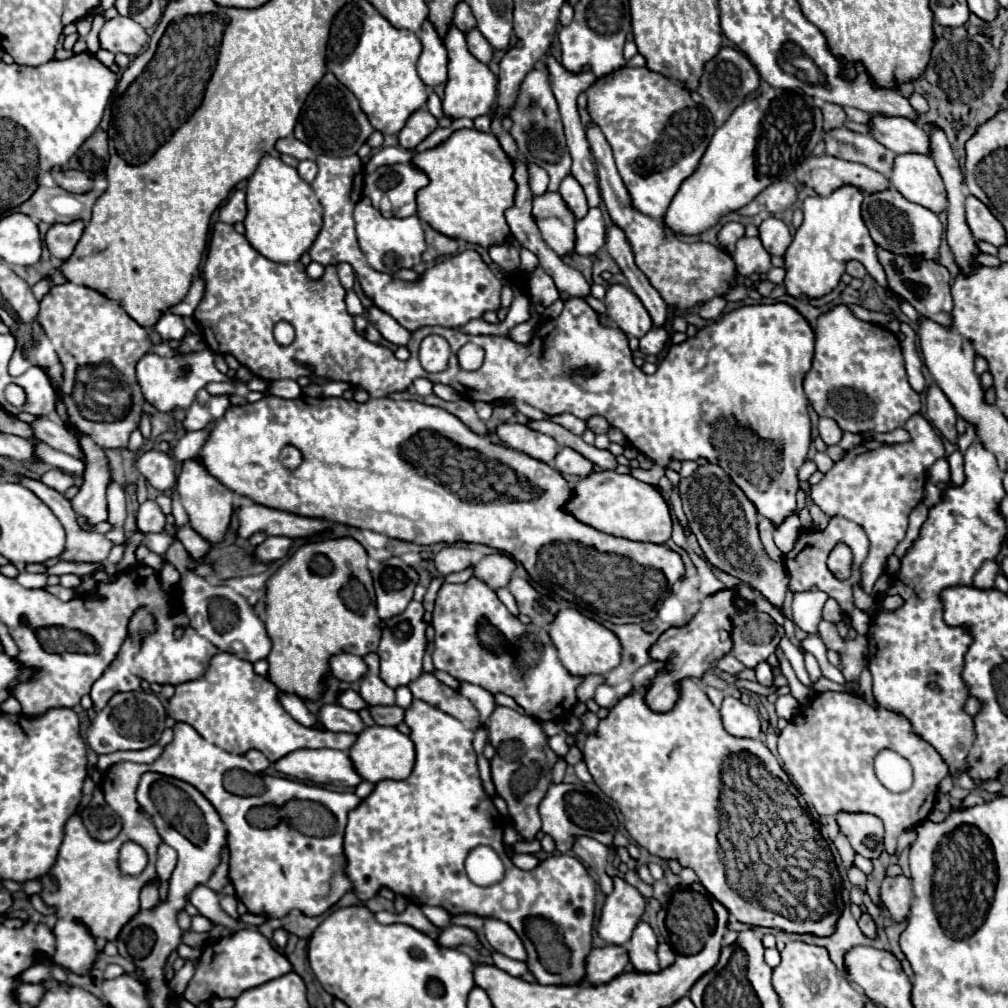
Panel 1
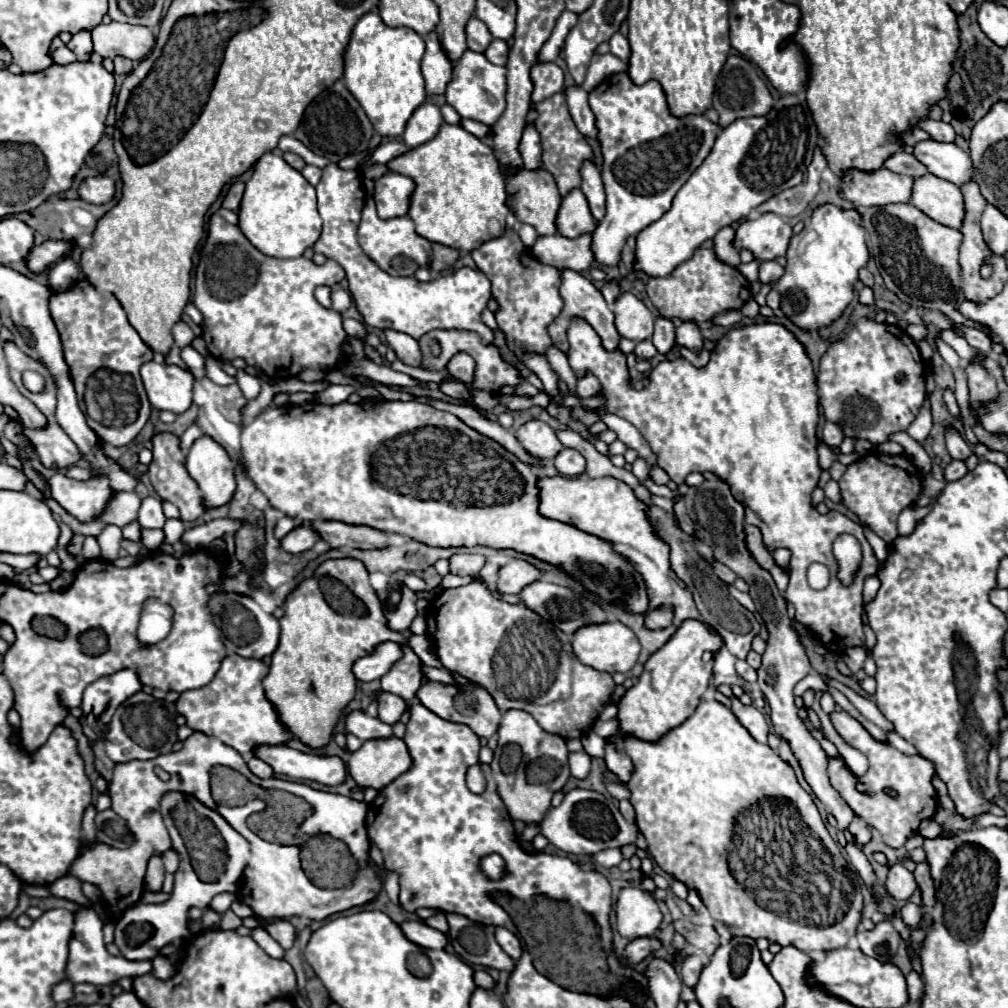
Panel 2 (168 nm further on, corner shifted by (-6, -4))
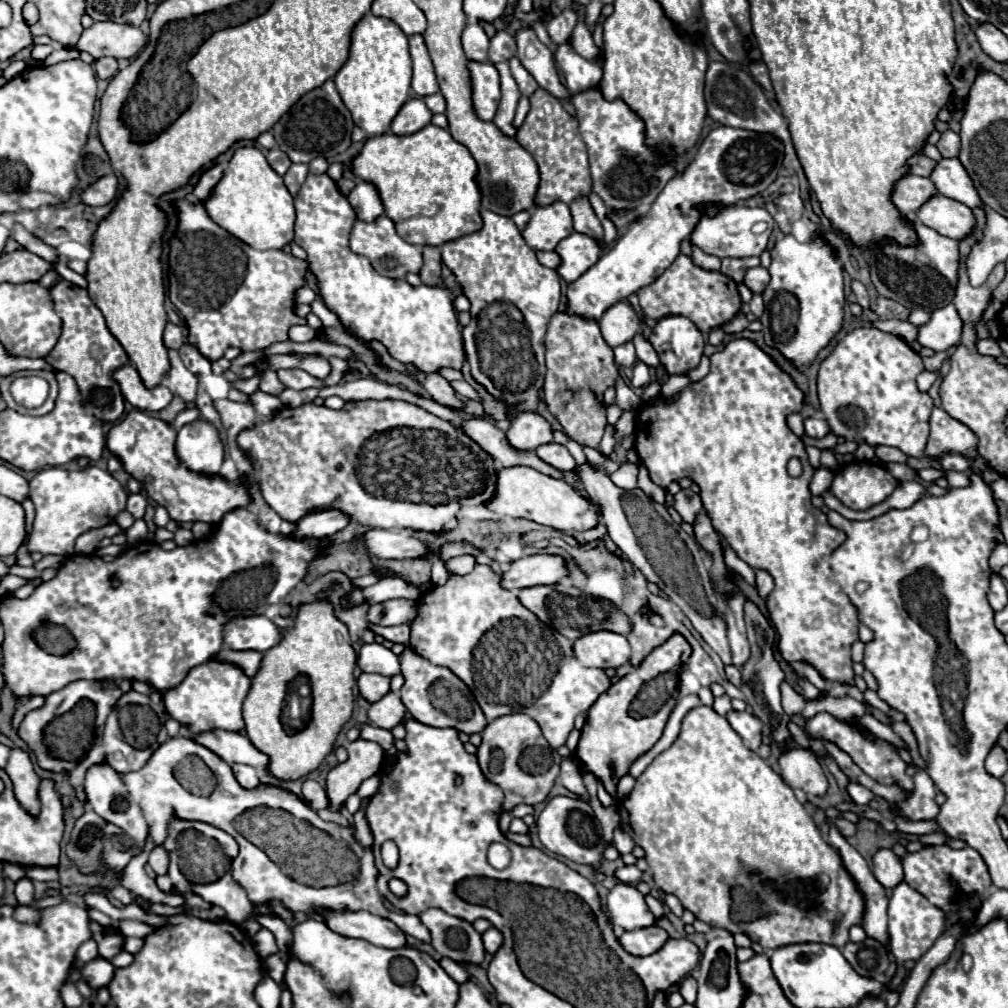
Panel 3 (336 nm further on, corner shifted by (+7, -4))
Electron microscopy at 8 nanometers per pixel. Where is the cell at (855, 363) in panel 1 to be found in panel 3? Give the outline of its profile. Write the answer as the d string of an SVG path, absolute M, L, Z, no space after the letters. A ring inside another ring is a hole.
M874 327L850 331L820 363L818 371L820 407L832 433L872 447L898 447L908 457L926 457L928 419L934 401L916 387L920 371L924 371L924 363L904 339Z

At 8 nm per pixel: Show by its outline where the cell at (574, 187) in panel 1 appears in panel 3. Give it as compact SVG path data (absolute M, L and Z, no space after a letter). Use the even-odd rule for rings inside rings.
M556 201L548 207L536 207L522 229L526 245L534 251L552 251L572 233L572 215L566 203Z

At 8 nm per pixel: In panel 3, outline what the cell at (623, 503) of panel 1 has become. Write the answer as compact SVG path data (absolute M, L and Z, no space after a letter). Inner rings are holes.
M504 467L498 469L498 487L494 491L494 499L484 503L484 507L496 515L510 515L530 519L554 529L562 531L586 531L596 527L602 519L596 505L588 503L574 487L570 487L562 479L552 479L532 467Z

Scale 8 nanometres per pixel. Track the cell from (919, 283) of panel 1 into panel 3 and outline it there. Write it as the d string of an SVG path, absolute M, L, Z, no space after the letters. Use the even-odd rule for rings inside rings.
M982 339L982 341L978 341L976 347L978 347L978 351L982 355L992 355L992 357L1002 357L1004 355L1002 349L1000 349L1000 345L994 339Z

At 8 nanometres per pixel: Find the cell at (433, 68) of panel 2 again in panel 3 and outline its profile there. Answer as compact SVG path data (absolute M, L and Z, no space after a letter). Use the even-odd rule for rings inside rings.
M422 35L408 37L410 41L410 55L412 59L411 93L413 96L426 97L438 93L438 81L434 75L432 59L428 55L426 43Z

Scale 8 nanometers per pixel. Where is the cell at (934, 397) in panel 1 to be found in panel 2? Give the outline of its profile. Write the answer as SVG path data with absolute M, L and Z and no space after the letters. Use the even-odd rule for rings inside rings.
M945 427L945 443L947 443L947 451L951 453L953 459L965 461L973 453L971 445L963 439L963 435L955 427Z

